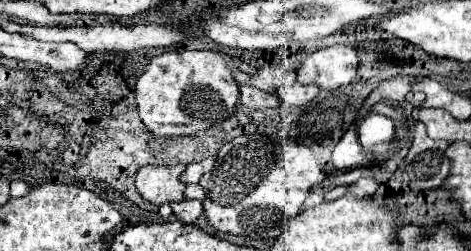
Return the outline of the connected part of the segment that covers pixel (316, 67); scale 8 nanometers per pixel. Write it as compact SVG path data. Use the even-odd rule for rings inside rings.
M349 45L323 47L303 59L297 81L303 85L315 83L321 89L337 89L355 79L357 63L357 51Z

